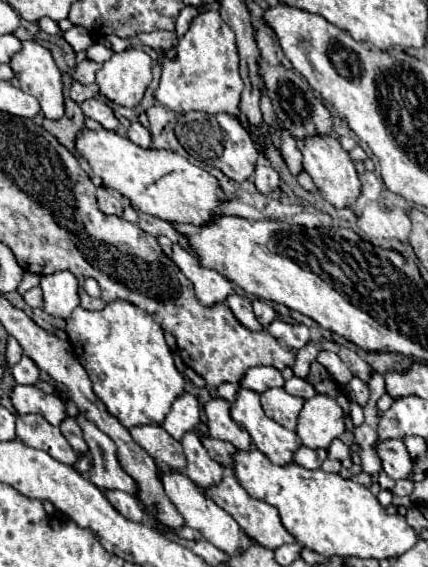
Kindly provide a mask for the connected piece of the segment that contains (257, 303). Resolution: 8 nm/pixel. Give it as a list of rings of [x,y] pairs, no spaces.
[[[255,299],[253,301],[253,311],[255,311],[255,317],[259,319],[259,323],[261,325],[269,325],[273,319],[275,319],[275,311],[273,311],[273,307],[269,305],[269,303],[265,303],[265,301],[261,301],[261,299]]]

